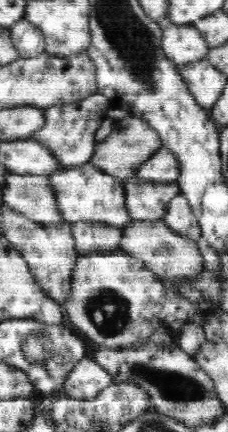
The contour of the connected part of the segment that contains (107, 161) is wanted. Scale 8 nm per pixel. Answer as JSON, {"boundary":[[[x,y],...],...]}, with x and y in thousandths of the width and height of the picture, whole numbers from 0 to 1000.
{"boundary":[[[557,266],[539,275],[500,280],[496,303],[425,333],[421,354],[408,356],[395,382],[531,417],[588,412],[601,405],[601,391],[711,340],[711,326],[684,299],[605,271]]]}

